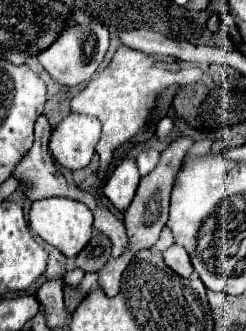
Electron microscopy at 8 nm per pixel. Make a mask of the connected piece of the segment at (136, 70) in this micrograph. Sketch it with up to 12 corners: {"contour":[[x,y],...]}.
{"contour":[[119,47],[71,99],[95,115],[107,171],[117,147],[151,119],[171,85],[205,83],[203,67],[177,73]]}

